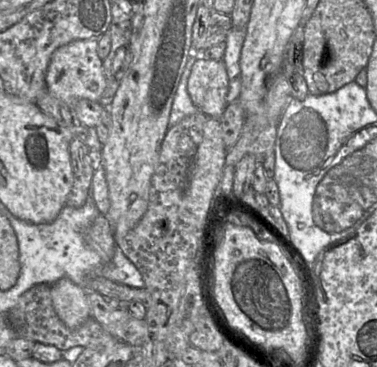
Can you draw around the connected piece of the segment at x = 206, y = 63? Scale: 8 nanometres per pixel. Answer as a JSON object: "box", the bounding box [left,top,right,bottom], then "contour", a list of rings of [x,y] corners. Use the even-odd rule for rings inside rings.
{"box":[187,58,229,119],"contour":[[[198,58],[192,67],[187,90],[201,112],[210,118],[220,119],[228,105],[229,85],[223,60]]]}

